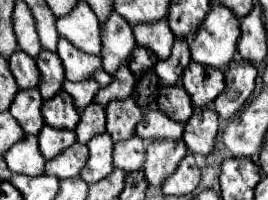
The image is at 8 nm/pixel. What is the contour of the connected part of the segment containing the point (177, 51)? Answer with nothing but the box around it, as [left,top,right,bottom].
[154,40,192,88]

